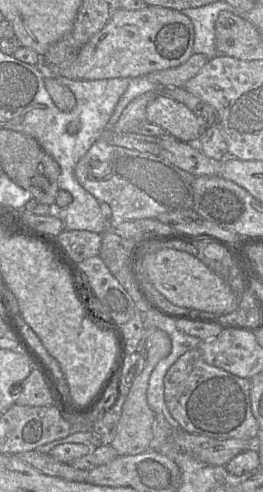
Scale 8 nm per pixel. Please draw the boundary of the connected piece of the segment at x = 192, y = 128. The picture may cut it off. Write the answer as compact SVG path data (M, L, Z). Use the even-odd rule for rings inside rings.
M158 95L146 108L146 120L185 143L196 143L207 125L183 103Z

